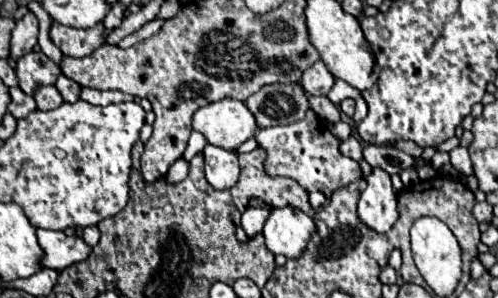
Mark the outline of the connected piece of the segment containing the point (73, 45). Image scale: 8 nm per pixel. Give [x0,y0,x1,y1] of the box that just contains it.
[51,23,109,57]

